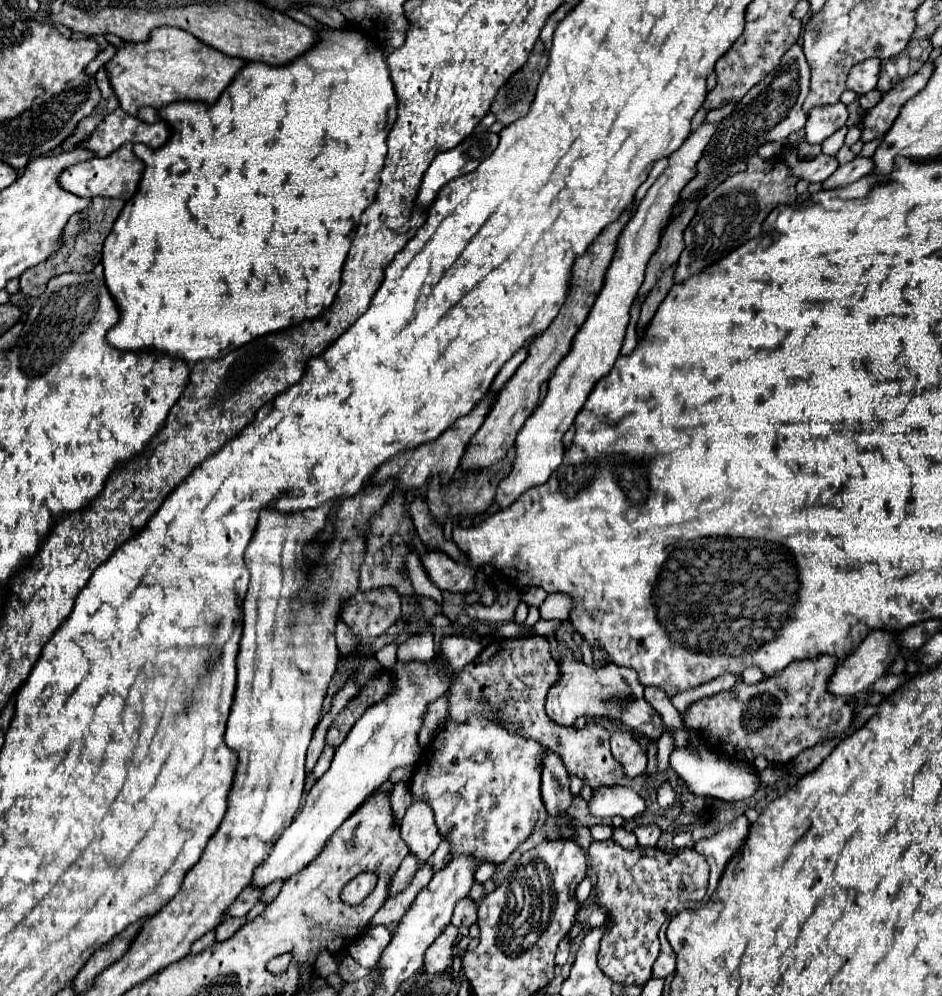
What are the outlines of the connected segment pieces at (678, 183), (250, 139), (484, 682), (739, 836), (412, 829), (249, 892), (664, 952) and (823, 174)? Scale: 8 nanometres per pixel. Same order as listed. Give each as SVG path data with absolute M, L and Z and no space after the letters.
M701 124L699 130L693 132L683 142L683 146L669 156L669 166L657 178L657 182L649 188L649 192L643 198L643 202L639 204L637 212L623 228L623 232L619 236L617 252L615 252L613 262L609 264L609 270L605 276L605 284L603 284L585 324L575 334L569 354L559 362L557 370L553 372L545 400L541 402L541 406L535 408L535 412L527 418L527 422L523 424L523 428L517 434L513 470L509 472L509 476L505 480L501 480L501 484L497 486L497 494L495 494L495 502L499 508L511 506L525 490L539 486L539 484L545 484L549 480L549 476L555 472L555 468L563 462L563 454L565 454L563 434L573 424L577 412L583 408L593 386L603 376L609 374L609 370L613 368L613 364L621 352L625 328L629 324L629 308L637 296L637 288L641 286L645 266L647 266L649 258L653 256L653 252L657 250L661 230L665 228L665 222L671 218L671 208L679 200L679 194L681 194L683 186L687 184L687 180L693 178L693 164L697 164L697 160L701 158L701 152L703 152L705 144L709 142L711 134L715 132L715 128L717 126L713 126L713 124Z
M329 30L321 32L321 36L325 36L325 44L321 44L317 52L309 52L305 60L297 60L297 64L273 68L267 64L249 62L213 106L201 102L177 102L161 108L161 118L173 124L173 140L157 150L151 150L145 144L133 146L133 152L145 162L147 168L139 182L137 194L125 204L121 216L113 224L113 230L103 244L101 260L105 268L105 284L113 300L117 300L119 310L119 322L107 332L109 344L131 352L149 348L191 364L205 358L221 358L233 348L241 348L245 342L259 336L317 318L333 304L337 288L341 286L341 266L355 236L359 216L373 202L379 188L379 172L387 154L385 140L395 122L397 100L379 44L367 42L359 32L347 30Z
M525 636L525 638L499 638L483 648L483 652L457 672L457 680L451 684L449 698L449 718L465 720L469 712L483 710L477 704L477 698L487 698L493 708L503 710L503 718L509 726L517 728L523 736L529 736L541 746L557 752L569 774L577 774L587 780L591 788L599 788L601 784L619 784L623 778L621 764L613 758L609 750L609 732L601 724L587 724L585 728L575 726L559 726L545 712L545 696L547 690L557 680L557 662L549 652L549 642L543 636Z
M741 814L725 830L717 832L717 836L713 836L709 840L699 840L699 852L705 856L705 860L711 868L711 878L709 878L711 892L715 890L715 884L719 882L719 878L725 870L725 864L743 844L747 832L749 832L749 820L745 814Z
M415 800L405 812L405 818L401 820L401 836L411 848L411 854L415 854L419 860L429 860L425 856L431 856L439 842L441 834L435 824L433 808L427 800Z
M249 886L245 892L241 892L239 900L233 902L233 908L229 908L229 916L245 916L261 898L263 888L253 890L253 886Z
M663 926L661 932L659 932L661 952L659 952L659 960L653 966L653 976L661 976L661 978L665 978L667 974L675 972L675 952L673 952L671 944L665 938L665 930L667 930L667 926Z
M793 150L783 154L783 162L787 164L787 168L793 172L793 176L797 180L807 180L809 184L823 182L825 178L829 178L839 168L837 158L833 158L833 156L819 154L813 160L799 160Z

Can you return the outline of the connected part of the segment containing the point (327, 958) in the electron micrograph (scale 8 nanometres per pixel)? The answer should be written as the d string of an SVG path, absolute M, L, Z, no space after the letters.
M321 952L319 958L317 958L317 962L315 962L315 968L317 968L317 972L319 972L323 978L327 978L329 974L335 974L335 972L337 972L337 960L335 960L335 956L329 954L329 952Z

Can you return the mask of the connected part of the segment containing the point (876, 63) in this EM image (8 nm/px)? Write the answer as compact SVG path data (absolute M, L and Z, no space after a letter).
M867 58L861 64L853 66L853 72L849 74L849 80L847 80L847 88L859 96L867 94L869 90L875 88L879 80L879 68L881 68L879 58Z

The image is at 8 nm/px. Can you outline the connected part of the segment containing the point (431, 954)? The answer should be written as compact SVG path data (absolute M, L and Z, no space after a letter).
M449 924L445 928L445 932L441 932L441 936L427 948L425 968L429 974L439 974L439 972L445 972L447 968L451 968L453 958L455 958L453 946L455 946L457 936L459 936L459 928Z

